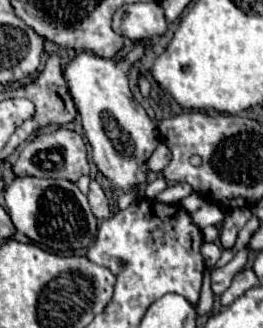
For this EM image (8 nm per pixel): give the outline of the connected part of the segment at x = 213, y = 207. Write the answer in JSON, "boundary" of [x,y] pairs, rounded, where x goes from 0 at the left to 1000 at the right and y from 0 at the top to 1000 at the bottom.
{"boundary":[[[772,616],[772,628],[726,652],[734,677],[772,701],[779,689],[817,689],[856,665],[856,640],[840,640],[817,616]]]}

